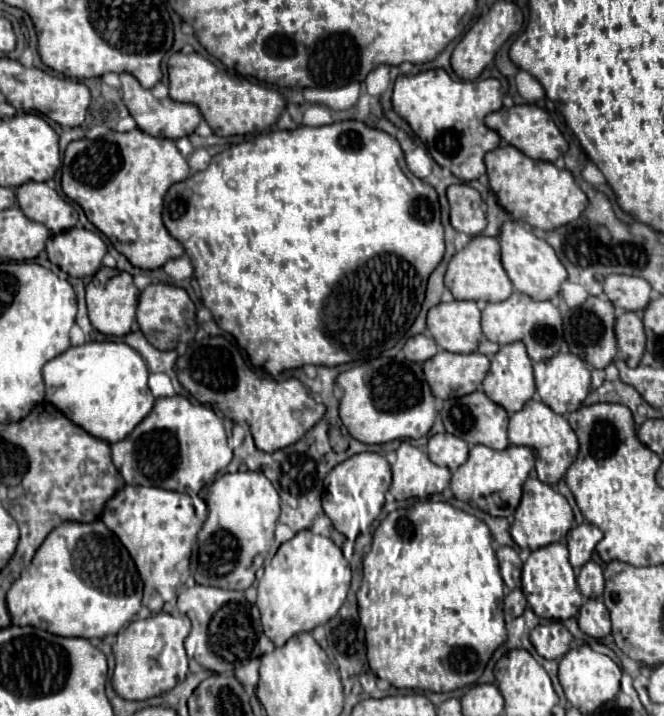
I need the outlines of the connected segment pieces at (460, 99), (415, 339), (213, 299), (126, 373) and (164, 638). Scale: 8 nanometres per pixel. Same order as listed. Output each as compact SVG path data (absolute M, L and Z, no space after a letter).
M427 70L415 76L397 76L393 86L393 110L409 122L431 158L451 170L459 180L471 182L485 174L483 156L501 142L499 134L485 126L485 116L501 110L501 84L497 78L455 81L445 70Z
M417 334L417 336L411 336L405 346L403 346L403 354L407 360L411 362L425 362L429 360L431 356L437 354L437 344L435 340L429 336L429 334Z
M343 120L319 128L297 126L293 130L271 130L267 134L259 134L255 140L231 146L213 156L205 170L173 184L167 190L163 224L169 234L185 246L185 254L193 262L195 278L201 288L201 300L211 310L213 320L221 330L235 336L237 344L249 354L255 368L263 368L271 376L277 376L281 370L301 368L305 364L339 366L353 360L369 360L379 356L383 350L393 348L407 334L421 310L427 278L445 254L445 242L435 188L415 176L411 180L409 174L405 174L399 156L401 148L393 136L369 128L359 120Z
M75 324L71 328L71 348L65 350L61 356L49 360L49 364L45 364L43 368L43 380L45 380L45 400L51 402L53 406L61 408L61 412L65 412L65 416L69 416L69 420L73 420L77 426L85 428L91 436L97 436L109 444L123 440L153 408L153 394L147 386L147 368L145 362L141 360L141 356L137 356L137 352L133 352L133 348L129 348L127 344L121 342L85 342L85 334L83 330Z
M159 612L159 614L153 614L145 620L131 622L123 632L117 634L117 642L113 644L113 654L117 660L117 666L115 666L115 672L111 678L113 690L125 700L147 700L147 698L159 696L163 692L169 692L175 684L181 682L181 676L183 676L181 658L187 658L185 648L183 648L183 640L189 634L189 630L191 630L191 624L187 626L185 618L175 618L167 612Z

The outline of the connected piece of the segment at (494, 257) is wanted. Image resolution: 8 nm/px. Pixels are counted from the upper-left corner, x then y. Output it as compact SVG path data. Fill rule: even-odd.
M489 236L471 238L471 242L451 258L445 272L445 286L451 290L455 300L473 300L473 302L507 300L513 292L513 284L501 266L499 240Z

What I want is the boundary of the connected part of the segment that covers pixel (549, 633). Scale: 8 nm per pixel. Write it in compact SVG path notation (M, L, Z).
M543 622L531 632L531 644L539 652L539 656L547 660L559 660L569 652L571 632L561 622Z

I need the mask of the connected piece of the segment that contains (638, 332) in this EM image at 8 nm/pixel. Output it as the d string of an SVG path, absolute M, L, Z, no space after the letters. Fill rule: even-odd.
M639 312L619 314L615 320L615 336L621 358L627 362L627 366L635 368L645 350L645 332L641 314Z

